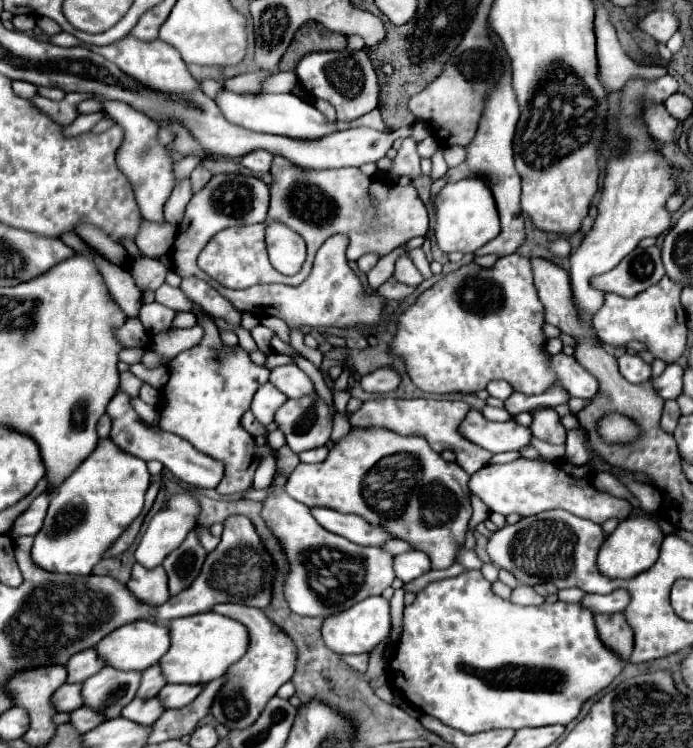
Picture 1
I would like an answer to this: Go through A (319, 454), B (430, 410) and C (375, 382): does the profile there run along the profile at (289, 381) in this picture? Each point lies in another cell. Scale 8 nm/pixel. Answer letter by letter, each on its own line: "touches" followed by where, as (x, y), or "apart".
A: apart
B: apart
C: apart

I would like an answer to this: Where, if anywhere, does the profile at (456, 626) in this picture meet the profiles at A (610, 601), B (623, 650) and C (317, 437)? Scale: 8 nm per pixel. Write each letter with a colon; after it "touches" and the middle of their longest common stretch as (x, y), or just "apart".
A: touches (585, 609)
B: touches (606, 645)
C: apart

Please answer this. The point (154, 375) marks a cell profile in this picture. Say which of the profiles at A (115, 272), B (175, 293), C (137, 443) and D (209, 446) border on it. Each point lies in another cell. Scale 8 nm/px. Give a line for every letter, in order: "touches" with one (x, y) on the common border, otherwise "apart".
A: apart
B: apart
C: apart
D: touches (168, 378)

